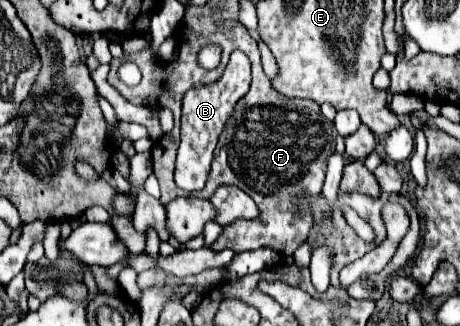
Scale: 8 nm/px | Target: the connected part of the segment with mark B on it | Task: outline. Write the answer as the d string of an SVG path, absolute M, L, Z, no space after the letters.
M232 52L230 62L222 74L222 78L210 86L190 90L184 96L184 106L182 106L182 138L180 138L180 148L178 148L178 158L176 158L176 172L174 180L176 184L186 190L186 192L198 192L204 188L208 172L210 172L210 162L214 156L216 142L232 116L232 110L236 102L248 92L251 83L251 63L246 54L242 52Z

